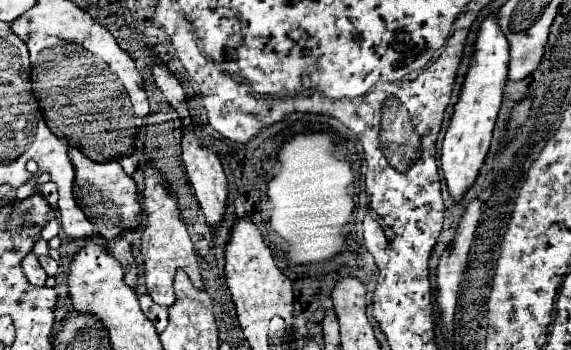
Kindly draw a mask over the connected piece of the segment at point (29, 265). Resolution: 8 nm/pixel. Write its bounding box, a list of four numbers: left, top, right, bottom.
[22,251,48,287]

